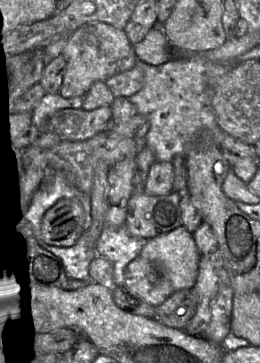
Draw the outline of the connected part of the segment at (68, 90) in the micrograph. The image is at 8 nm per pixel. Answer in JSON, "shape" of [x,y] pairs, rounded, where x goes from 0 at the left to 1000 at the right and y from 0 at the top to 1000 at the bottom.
{"shape":[[[400,61],[338,63],[269,94],[242,149],[258,163],[258,198],[227,256],[258,270],[319,267],[365,226],[412,223],[523,176],[519,138],[481,83]]]}

